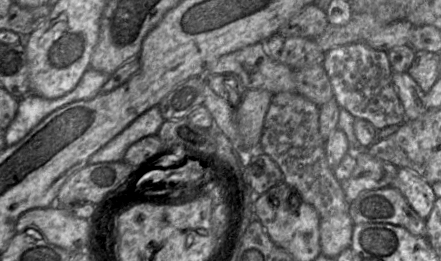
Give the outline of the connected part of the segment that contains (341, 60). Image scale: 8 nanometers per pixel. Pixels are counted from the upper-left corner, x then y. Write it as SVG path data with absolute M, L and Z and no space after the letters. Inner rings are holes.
M362 42L346 44L326 52L323 67L341 109L355 118L367 120L378 130L406 121L404 108L393 83L388 52L374 49Z

